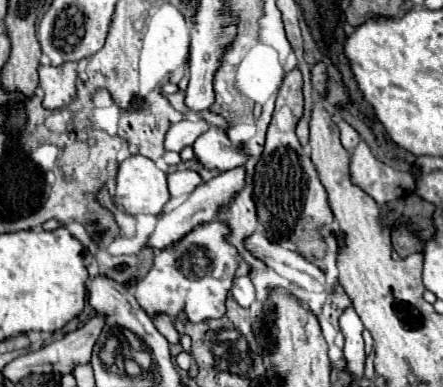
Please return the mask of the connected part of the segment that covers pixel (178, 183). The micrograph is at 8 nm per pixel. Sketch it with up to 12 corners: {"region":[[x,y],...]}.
{"region":[[195,170],[173,172],[169,190],[173,198],[191,194],[201,176]]}

